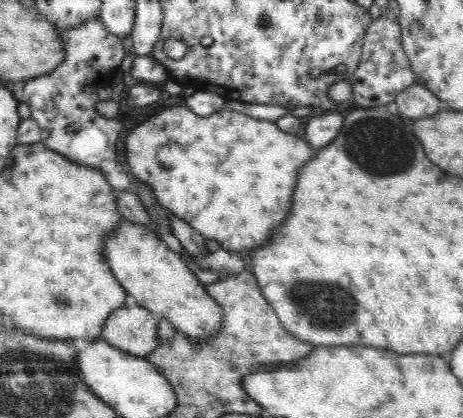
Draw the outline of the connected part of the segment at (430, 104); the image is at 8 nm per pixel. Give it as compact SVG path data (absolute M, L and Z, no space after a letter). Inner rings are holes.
M417 84L403 89L394 102L399 112L405 114L407 118L425 118L439 110L439 100L427 88L417 86Z

